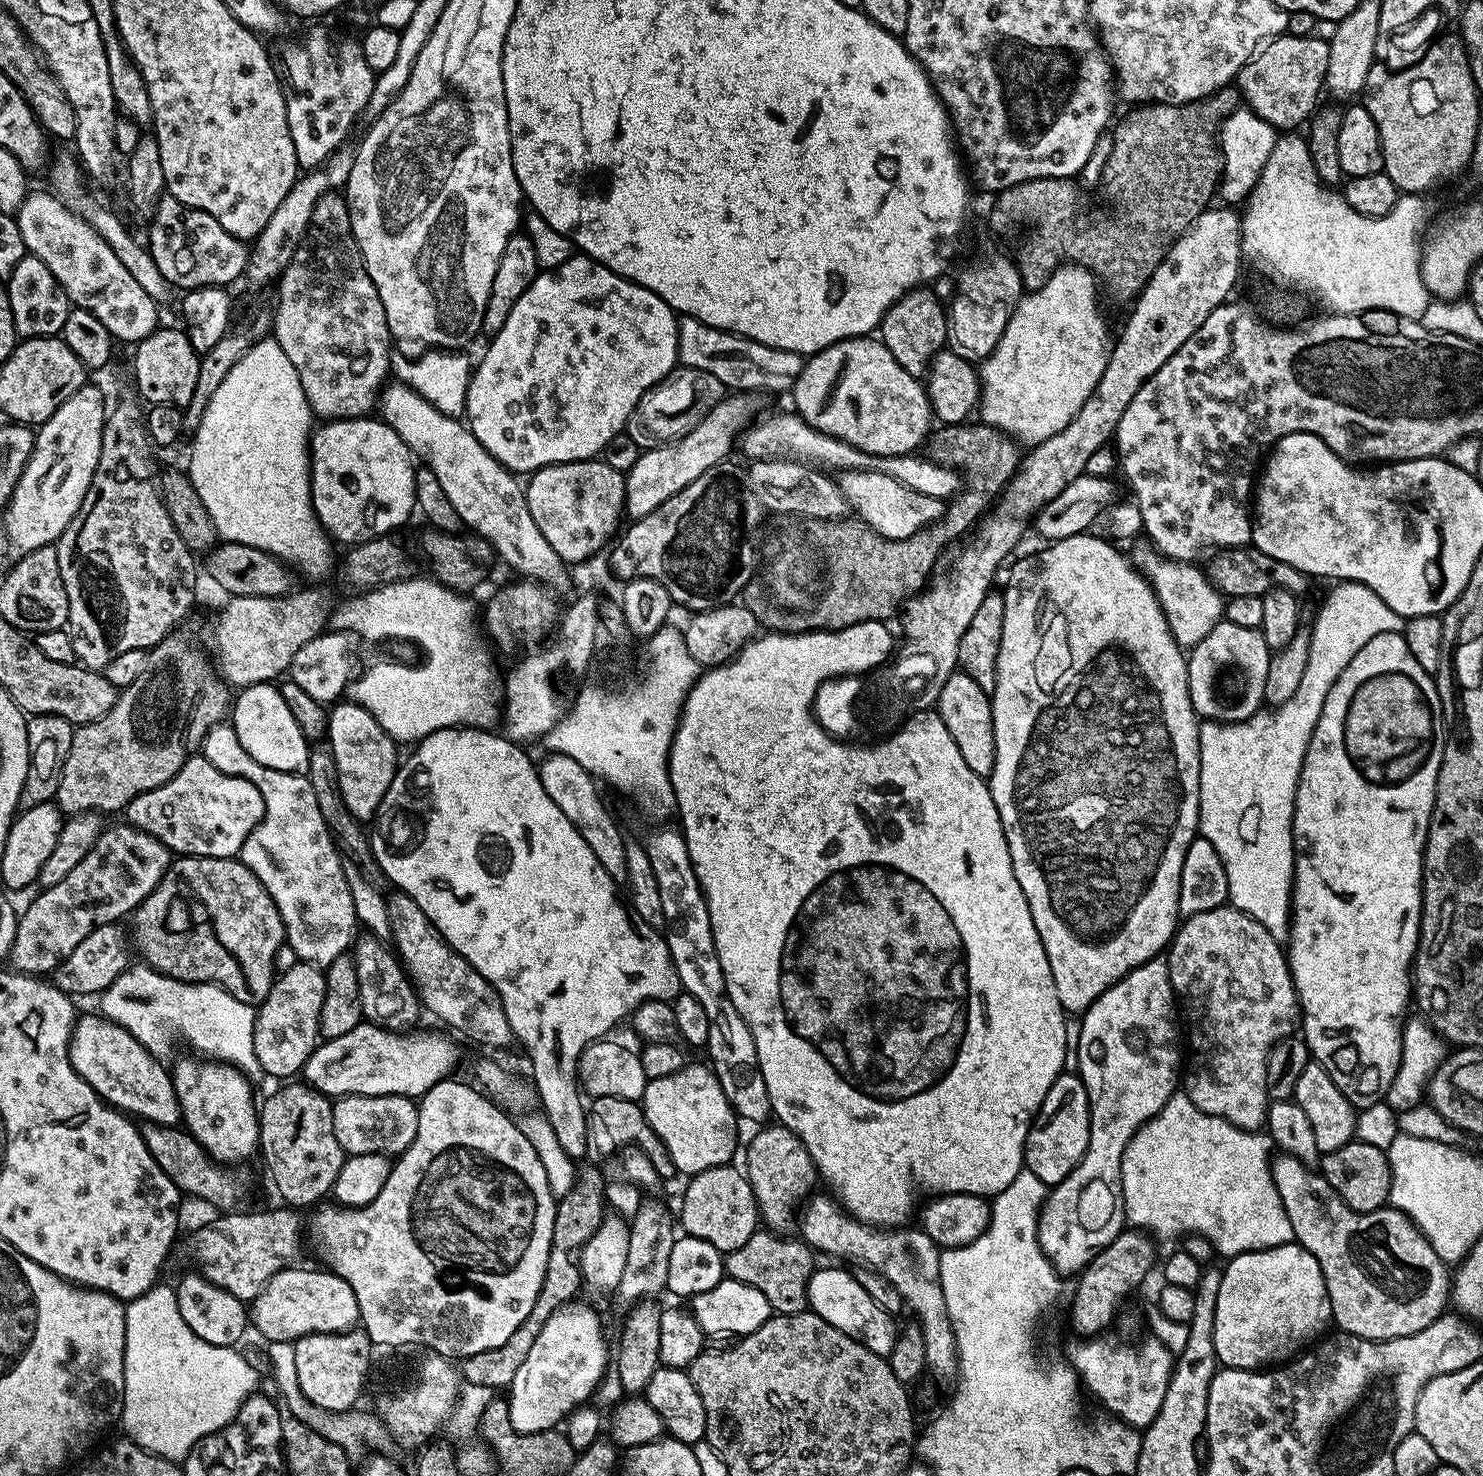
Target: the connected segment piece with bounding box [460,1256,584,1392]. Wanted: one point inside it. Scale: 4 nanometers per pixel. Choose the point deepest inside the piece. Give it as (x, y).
(493, 1369)

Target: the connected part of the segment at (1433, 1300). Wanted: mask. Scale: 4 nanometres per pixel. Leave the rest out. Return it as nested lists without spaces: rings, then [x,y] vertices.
[[[1287,1154],[1273,1159],[1272,1181],[1282,1198],[1286,1218],[1290,1218],[1295,1243],[1310,1250],[1310,1254],[1318,1258],[1318,1266],[1322,1266],[1332,1320],[1339,1331],[1367,1340],[1393,1340],[1418,1334],[1418,1330],[1426,1330],[1430,1322],[1445,1315],[1450,1304],[1449,1265],[1434,1252],[1434,1247],[1407,1214],[1391,1206],[1373,1212],[1356,1212],[1342,1202],[1330,1182],[1326,1182],[1315,1167]]]

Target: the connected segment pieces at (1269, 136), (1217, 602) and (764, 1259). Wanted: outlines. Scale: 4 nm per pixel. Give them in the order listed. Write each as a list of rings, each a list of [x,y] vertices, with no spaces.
[[[1241,106],[1235,108],[1223,124],[1218,133],[1218,147],[1224,158],[1224,170],[1218,185],[1218,196],[1225,205],[1236,206],[1247,201],[1256,188],[1261,170],[1266,166],[1266,160],[1270,158],[1270,152],[1276,145],[1277,129],[1270,122],[1257,116],[1251,108]]]
[[[1138,543],[1132,544],[1134,546],[1132,552],[1130,551],[1130,559],[1151,584],[1174,638],[1181,648],[1190,650],[1195,644],[1202,642],[1202,638],[1206,638],[1206,634],[1210,634],[1210,630],[1214,630],[1214,626],[1224,619],[1226,597],[1213,586],[1201,569],[1200,572],[1196,569],[1199,567],[1195,563],[1170,560],[1157,552],[1151,543]]]
[[[758,1230],[743,1246],[738,1246],[738,1250],[724,1256],[724,1270],[727,1279],[737,1280],[746,1286],[754,1286],[754,1290],[758,1290],[766,1297],[766,1302],[770,1302],[773,1313],[782,1316],[798,1314],[808,1308],[808,1283],[814,1271],[814,1263],[812,1264],[813,1249],[809,1248],[803,1239],[788,1239],[792,1238],[785,1238],[783,1235],[767,1230]]]

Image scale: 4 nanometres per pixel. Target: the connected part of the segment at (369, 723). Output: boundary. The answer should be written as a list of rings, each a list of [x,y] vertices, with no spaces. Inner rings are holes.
[[[345,699],[331,705],[326,744],[338,766],[338,786],[342,790],[342,802],[346,802],[346,810],[350,810],[356,820],[371,821],[382,798],[386,798],[390,782],[394,782],[398,767],[397,741],[386,734],[382,726],[378,726],[370,710],[366,710],[361,704],[355,704],[353,700]]]

